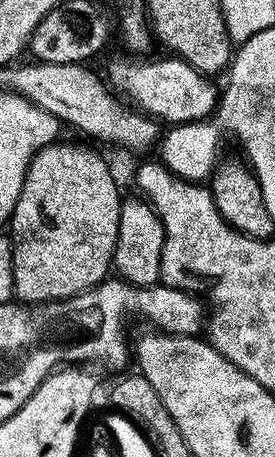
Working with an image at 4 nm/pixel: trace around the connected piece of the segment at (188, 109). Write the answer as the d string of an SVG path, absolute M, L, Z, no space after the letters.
M168 57L165 63L135 63L132 59L120 59L112 67L110 83L124 99L133 99L128 101L143 114L164 125L202 123L211 120L218 111L218 91L216 95L216 87L212 84L215 82L174 57Z

